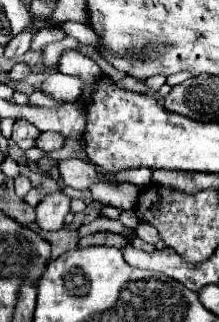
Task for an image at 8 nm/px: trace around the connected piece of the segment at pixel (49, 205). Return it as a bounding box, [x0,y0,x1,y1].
[36,190,70,230]

